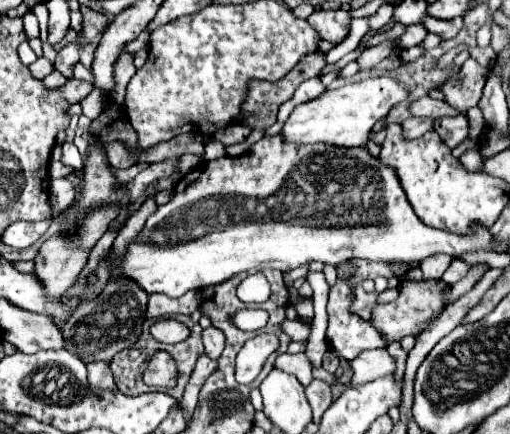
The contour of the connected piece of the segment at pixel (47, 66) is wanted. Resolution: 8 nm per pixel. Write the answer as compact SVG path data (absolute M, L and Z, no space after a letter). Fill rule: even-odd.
M39 57L39 59L37 59L33 65L29 65L29 69L31 69L31 73L33 73L35 77L39 77L39 79L47 77L47 75L53 71L51 63L49 63L45 57Z

